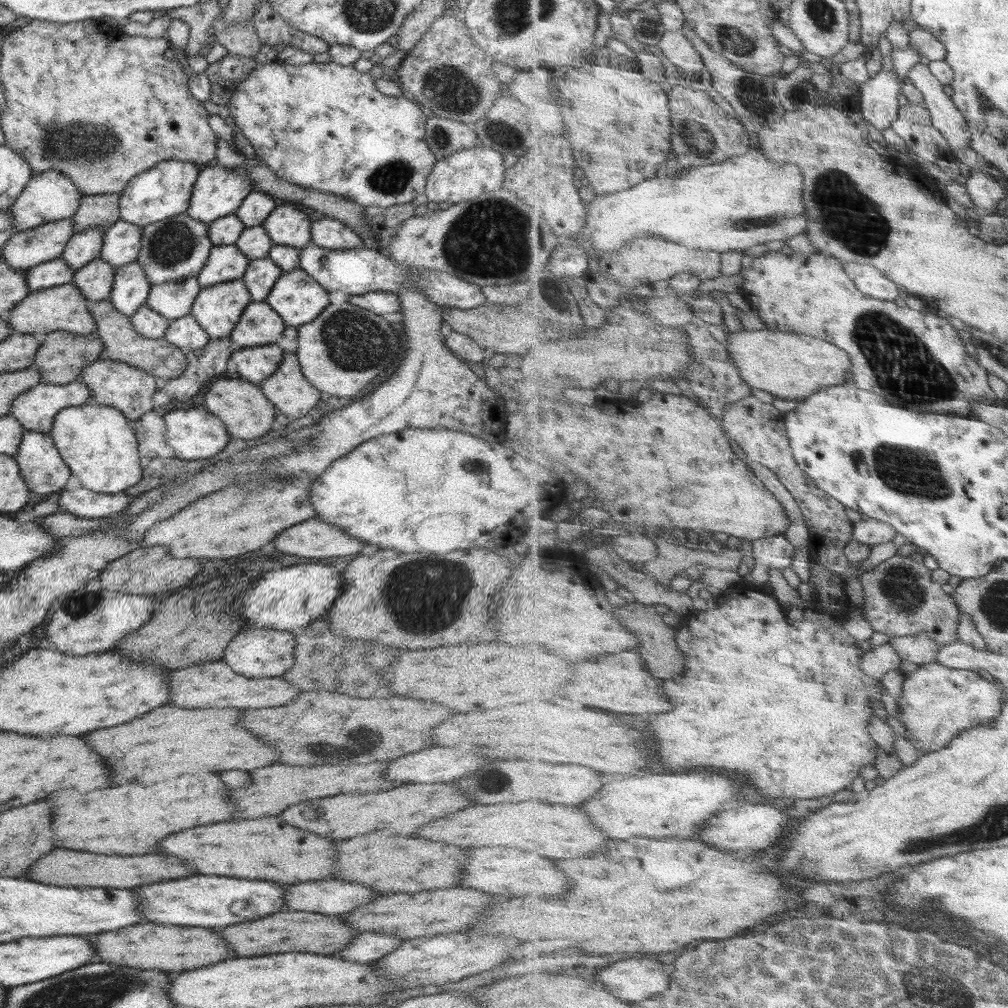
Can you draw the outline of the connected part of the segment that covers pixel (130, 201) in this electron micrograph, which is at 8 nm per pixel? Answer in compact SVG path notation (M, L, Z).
M164 160L138 173L128 181L119 195L120 218L143 228L159 220L185 213L201 168L192 162Z

